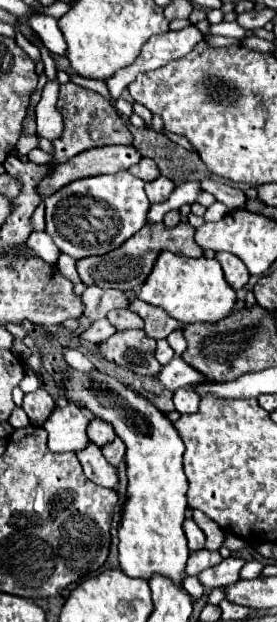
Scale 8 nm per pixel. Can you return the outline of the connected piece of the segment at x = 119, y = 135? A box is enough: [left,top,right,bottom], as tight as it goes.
[54,83,132,163]

